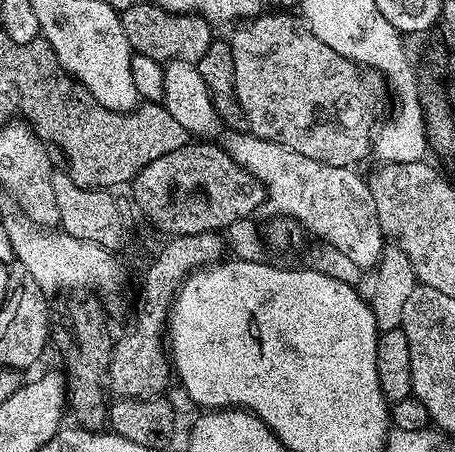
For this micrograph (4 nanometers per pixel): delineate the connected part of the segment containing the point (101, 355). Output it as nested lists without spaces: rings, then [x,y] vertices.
[[[72,292],[67,295],[68,298],[68,318],[72,321],[72,330],[76,333],[76,358],[72,358],[68,362],[68,370],[66,369],[66,402],[76,413],[74,418],[75,425],[85,430],[103,431],[108,426],[108,407],[109,399],[104,399],[106,395],[106,379],[108,377],[108,369],[110,368],[110,360],[112,359],[112,347],[114,345],[114,334],[108,331],[108,326],[104,323],[104,314],[100,311],[100,306],[95,302],[95,297],[89,296],[84,292]]]

